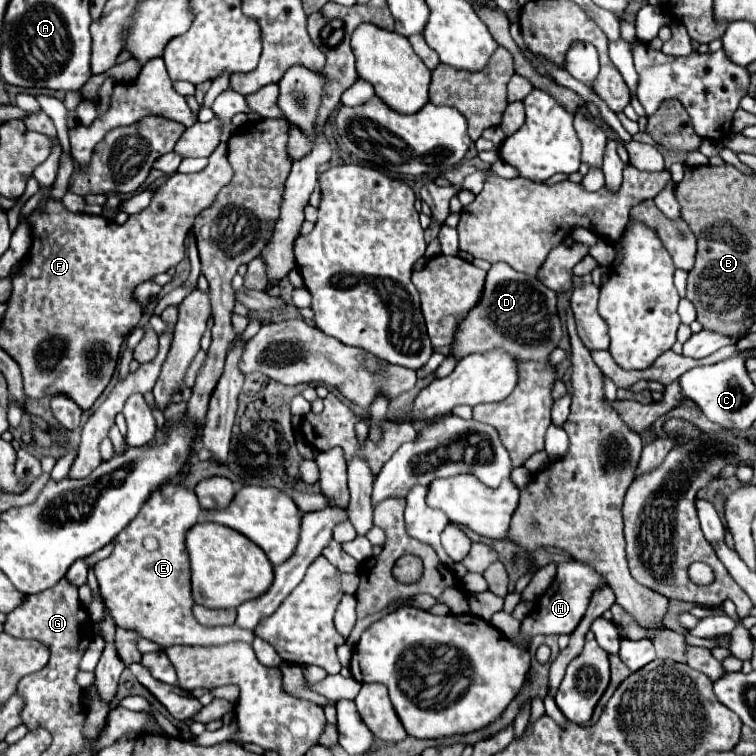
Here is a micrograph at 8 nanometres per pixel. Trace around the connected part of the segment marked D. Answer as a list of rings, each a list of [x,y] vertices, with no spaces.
[[[502,261],[490,267],[478,303],[458,323],[454,333],[450,357],[456,361],[468,353],[488,353],[492,349],[506,349],[518,361],[516,389],[500,403],[474,407],[474,419],[498,431],[514,467],[520,467],[530,455],[544,449],[544,435],[550,427],[554,403],[552,385],[556,381],[556,369],[548,363],[548,357],[560,339],[562,323],[556,311],[556,291],[542,285],[536,277],[514,271]]]

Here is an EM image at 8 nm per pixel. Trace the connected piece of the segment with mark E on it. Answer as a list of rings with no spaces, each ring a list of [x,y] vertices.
[[[170,481],[170,485],[158,489],[158,493],[146,501],[138,517],[118,533],[118,545],[110,557],[96,563],[94,573],[98,577],[102,597],[106,599],[118,627],[134,629],[162,647],[254,641],[254,633],[248,629],[238,629],[236,625],[206,629],[198,625],[192,615],[194,599],[190,595],[190,567],[184,541],[188,529],[198,521],[200,511],[196,493],[176,487],[176,481]]]

